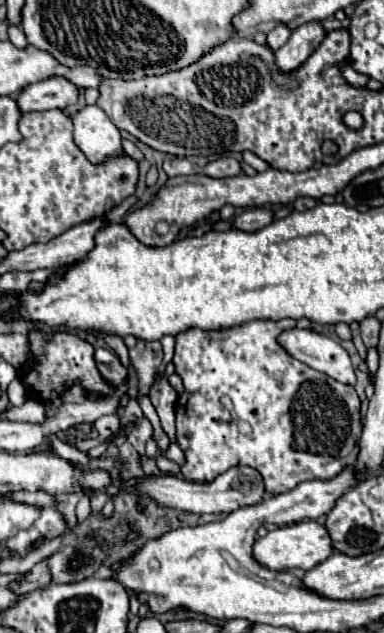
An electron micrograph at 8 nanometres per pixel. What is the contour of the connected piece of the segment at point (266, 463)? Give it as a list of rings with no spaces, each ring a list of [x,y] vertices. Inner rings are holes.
[[[268,319],[250,321],[224,331],[202,331],[192,327],[176,335],[176,353],[172,363],[186,389],[176,403],[176,437],[186,455],[186,463],[182,465],[186,481],[210,483],[218,477],[218,471],[248,465],[262,475],[268,495],[280,495],[288,493],[302,481],[330,481],[342,473],[362,431],[360,399],[354,387],[340,383],[284,353],[276,343],[276,337],[280,331],[294,325],[296,321],[292,319]],[[224,395],[230,397],[232,409],[222,405]],[[240,423],[248,423],[250,433],[240,431]]]

